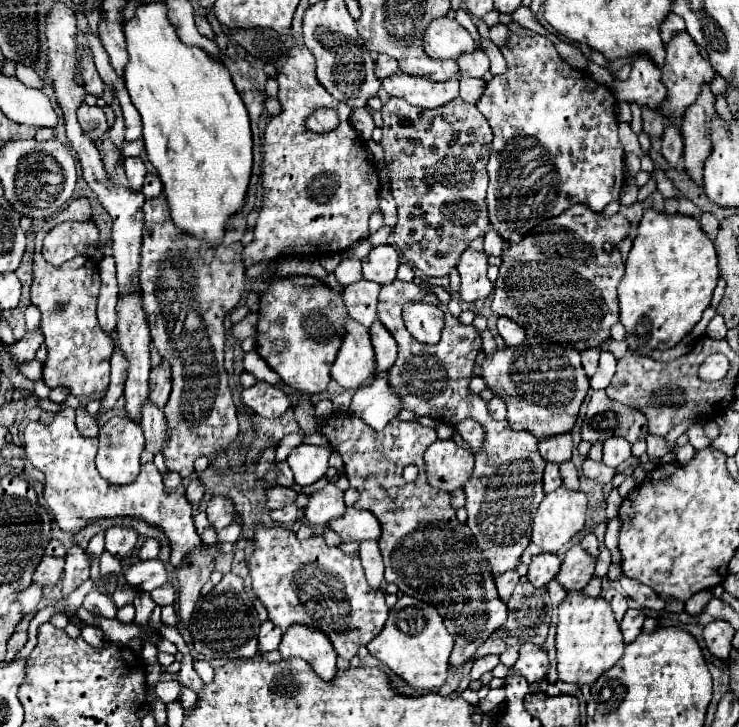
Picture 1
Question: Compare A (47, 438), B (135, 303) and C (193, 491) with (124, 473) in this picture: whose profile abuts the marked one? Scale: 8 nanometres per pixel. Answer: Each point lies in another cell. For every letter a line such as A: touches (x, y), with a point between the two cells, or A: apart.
A: touches (105, 478)
B: touches (131, 418)
C: apart

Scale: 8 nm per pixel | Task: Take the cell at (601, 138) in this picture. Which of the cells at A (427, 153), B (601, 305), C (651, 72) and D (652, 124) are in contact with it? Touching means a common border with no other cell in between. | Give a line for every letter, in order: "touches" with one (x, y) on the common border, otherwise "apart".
A: touches (487, 161)
B: touches (556, 216)
C: touches (614, 94)
D: apart

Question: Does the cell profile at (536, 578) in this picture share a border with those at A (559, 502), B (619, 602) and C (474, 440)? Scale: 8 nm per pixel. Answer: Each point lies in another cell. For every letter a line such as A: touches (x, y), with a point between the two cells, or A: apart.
A: touches (548, 551)
B: apart
C: apart

